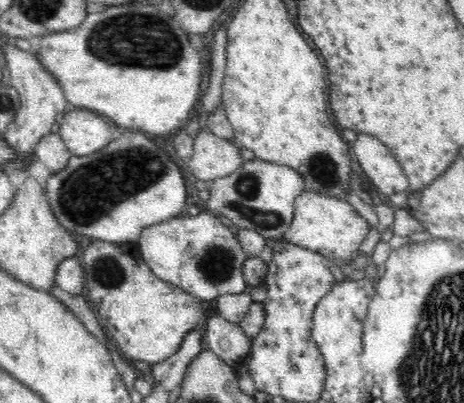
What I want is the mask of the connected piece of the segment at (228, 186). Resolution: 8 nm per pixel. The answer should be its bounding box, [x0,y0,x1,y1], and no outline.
[207,158,305,242]

